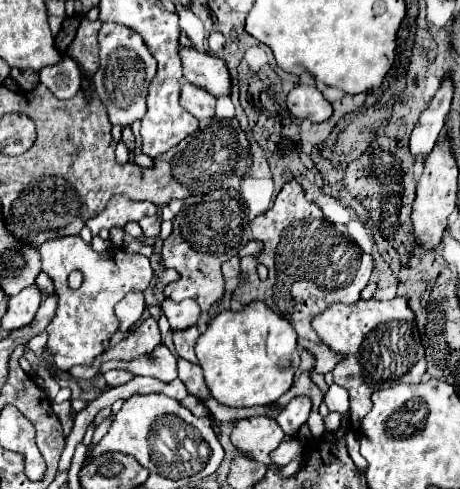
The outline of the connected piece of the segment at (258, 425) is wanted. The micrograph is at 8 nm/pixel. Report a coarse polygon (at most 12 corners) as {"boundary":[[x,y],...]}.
{"boundary":[[270,417],[234,425],[238,451],[268,465],[284,431]]}

